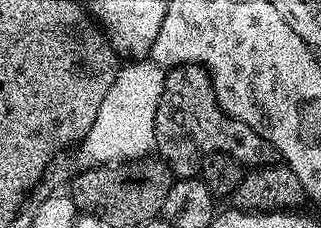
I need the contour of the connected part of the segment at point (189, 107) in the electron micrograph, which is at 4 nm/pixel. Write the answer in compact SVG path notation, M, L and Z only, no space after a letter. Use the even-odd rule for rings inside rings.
M200 65L174 67L165 76L163 97L155 113L155 148L177 179L192 179L200 172L210 155L230 155L242 165L261 165L266 162L267 144L243 121L232 119L217 106L209 72Z

